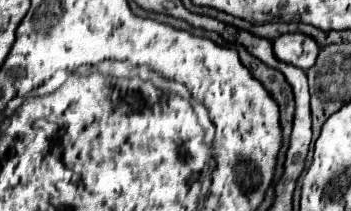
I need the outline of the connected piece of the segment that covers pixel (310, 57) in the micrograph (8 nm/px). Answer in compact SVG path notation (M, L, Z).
M299 32L297 34L281 34L273 42L273 54L281 62L309 70L317 60L319 46L311 36L305 36Z

